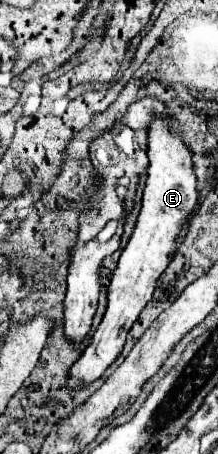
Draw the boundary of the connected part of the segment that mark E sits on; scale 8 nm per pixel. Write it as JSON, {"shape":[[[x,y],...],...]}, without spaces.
{"shape":[[[156,118],[150,126],[148,138],[150,138],[148,140],[150,166],[148,166],[148,182],[144,188],[142,212],[138,216],[134,234],[128,246],[122,250],[118,266],[112,274],[104,318],[100,326],[94,330],[90,344],[74,362],[74,368],[70,368],[68,372],[68,384],[72,390],[82,390],[94,380],[98,380],[106,372],[106,368],[120,356],[122,346],[126,342],[126,334],[136,322],[138,314],[150,302],[152,292],[156,288],[156,280],[166,270],[168,262],[172,260],[172,254],[176,250],[174,242],[178,238],[182,222],[194,210],[196,200],[198,200],[196,176],[194,176],[190,152],[182,140],[182,134],[174,126],[172,130],[168,130],[166,122],[162,122],[162,118]]]}

